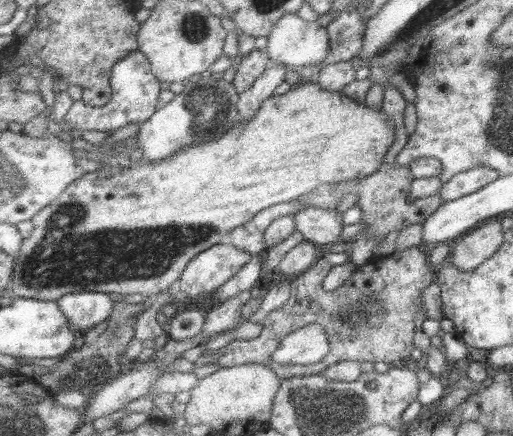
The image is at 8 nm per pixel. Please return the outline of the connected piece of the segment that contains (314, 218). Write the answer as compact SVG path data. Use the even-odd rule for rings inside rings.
M307 207L295 216L297 231L301 232L306 240L317 245L338 242L337 237L343 231L343 213L331 209L321 209L321 207Z

